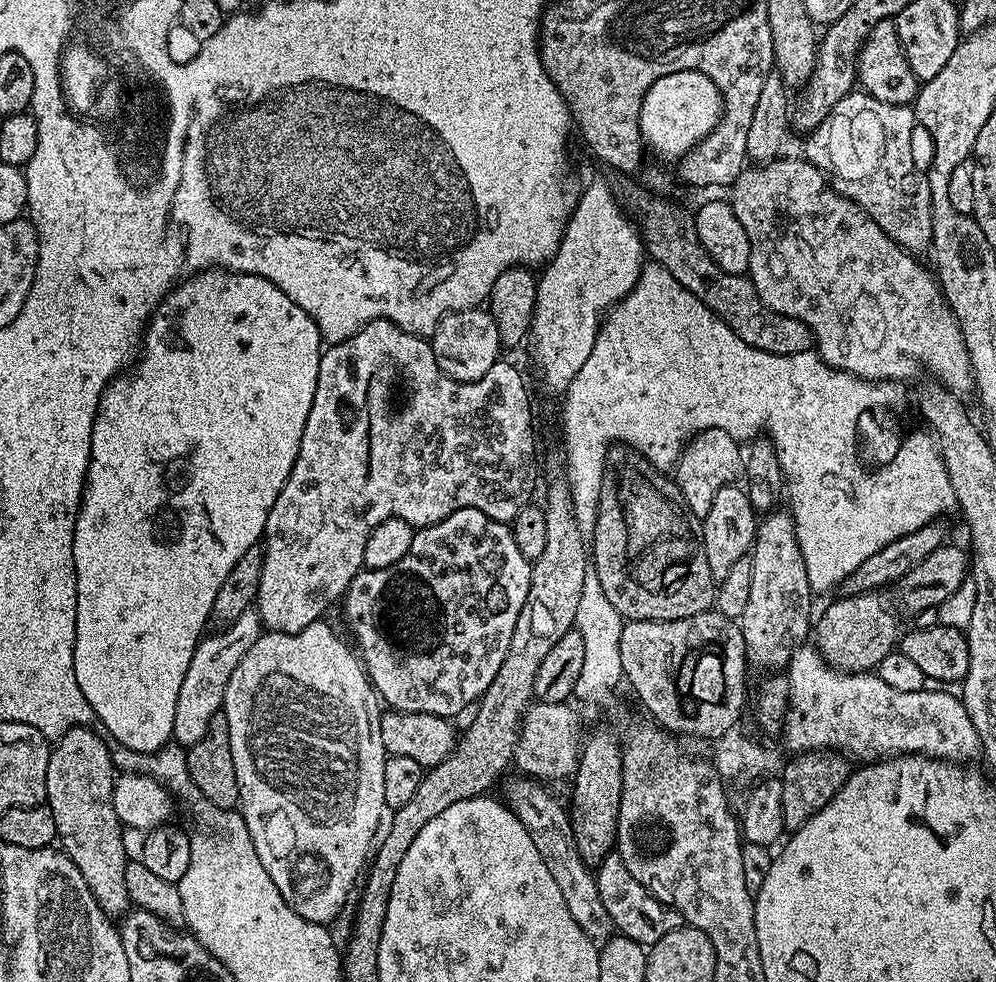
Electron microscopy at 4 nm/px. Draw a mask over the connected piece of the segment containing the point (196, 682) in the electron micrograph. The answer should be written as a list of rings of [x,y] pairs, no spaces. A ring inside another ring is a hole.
[[[249,610],[238,614],[234,622],[223,625],[216,633],[205,635],[196,645],[194,654],[190,658],[190,666],[186,666],[186,678],[182,678],[182,686],[178,689],[178,706],[174,706],[174,730],[172,740],[190,749],[194,742],[202,742],[202,734],[210,726],[210,718],[218,714],[224,707],[224,695],[226,694],[226,682],[230,674],[242,662],[246,650],[258,642],[262,634],[260,613]]]

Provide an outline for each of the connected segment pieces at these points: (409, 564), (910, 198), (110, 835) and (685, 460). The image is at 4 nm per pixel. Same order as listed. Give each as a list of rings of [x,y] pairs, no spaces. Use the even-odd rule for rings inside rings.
[[[473,508],[458,510],[442,522],[413,531],[410,550],[406,550],[404,557],[394,562],[394,566],[382,570],[373,568],[361,570],[344,593],[342,605],[344,604],[344,612],[348,615],[348,624],[352,627],[352,636],[356,639],[355,647],[362,657],[364,671],[368,673],[377,697],[394,712],[421,712],[449,718],[458,714],[462,706],[477,703],[490,686],[490,682],[494,682],[494,674],[498,674],[498,666],[502,666],[502,658],[506,658],[506,650],[510,650],[510,638],[514,638],[514,625],[518,623],[518,614],[522,614],[526,594],[530,594],[531,573],[532,565],[526,558],[522,558],[518,545],[514,543],[511,527],[505,521],[490,518],[482,514],[482,510]]]
[[[853,90],[826,114],[817,128],[807,134],[803,159],[819,168],[840,195],[856,203],[899,248],[913,254],[926,253],[932,247],[930,186],[927,175],[916,169],[912,153],[912,131],[917,131],[916,113],[907,104],[887,104],[863,90]]]
[[[88,726],[71,728],[51,745],[46,766],[46,807],[54,814],[59,847],[82,870],[90,894],[109,918],[120,918],[129,911],[132,899],[126,888],[126,866],[130,862],[124,845],[126,829],[112,801],[118,772],[107,742],[92,730]]]
[[[711,428],[699,432],[684,445],[684,449],[676,459],[674,479],[693,517],[702,518],[710,514],[710,506],[714,504],[714,494],[729,487],[735,481],[732,479],[741,475],[742,448],[740,450],[736,444],[739,444],[737,437],[726,434],[726,430],[721,428]]]

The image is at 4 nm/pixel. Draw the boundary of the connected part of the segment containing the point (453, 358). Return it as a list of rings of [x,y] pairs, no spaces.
[[[480,306],[442,317],[432,331],[430,343],[440,369],[458,382],[474,382],[482,378],[482,374],[486,374],[486,370],[490,370],[502,356],[498,326],[491,312]]]

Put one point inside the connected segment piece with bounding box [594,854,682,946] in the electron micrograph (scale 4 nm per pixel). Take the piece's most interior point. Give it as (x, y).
(636, 914)

